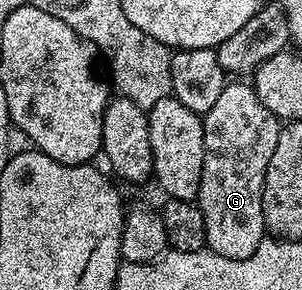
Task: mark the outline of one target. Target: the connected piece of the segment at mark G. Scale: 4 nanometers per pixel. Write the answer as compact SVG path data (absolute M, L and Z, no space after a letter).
M247 82L224 83L213 110L203 116L205 162L197 203L205 218L206 247L225 258L249 258L265 238L263 187L281 121L257 98Z

